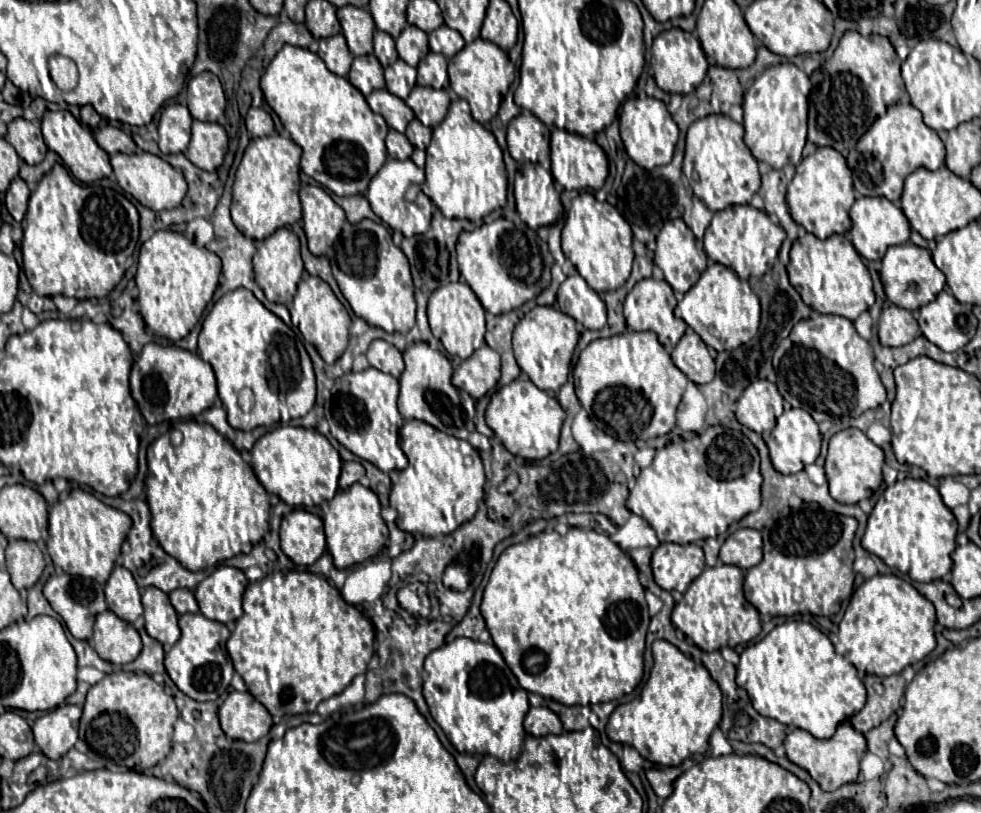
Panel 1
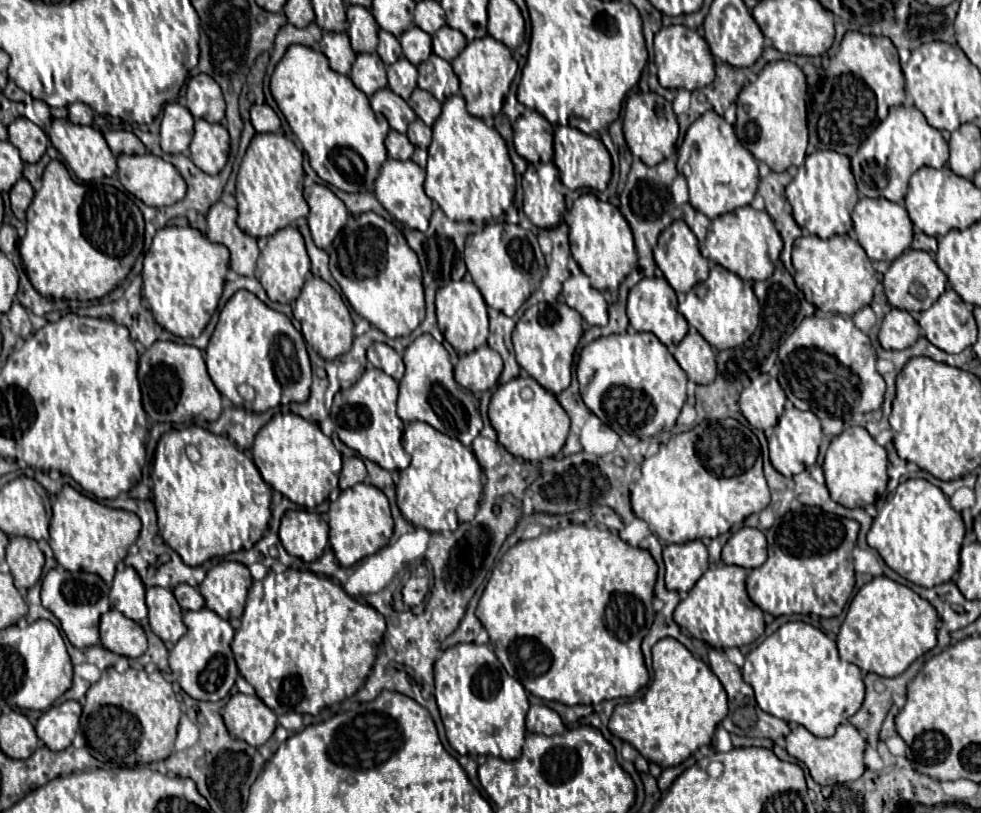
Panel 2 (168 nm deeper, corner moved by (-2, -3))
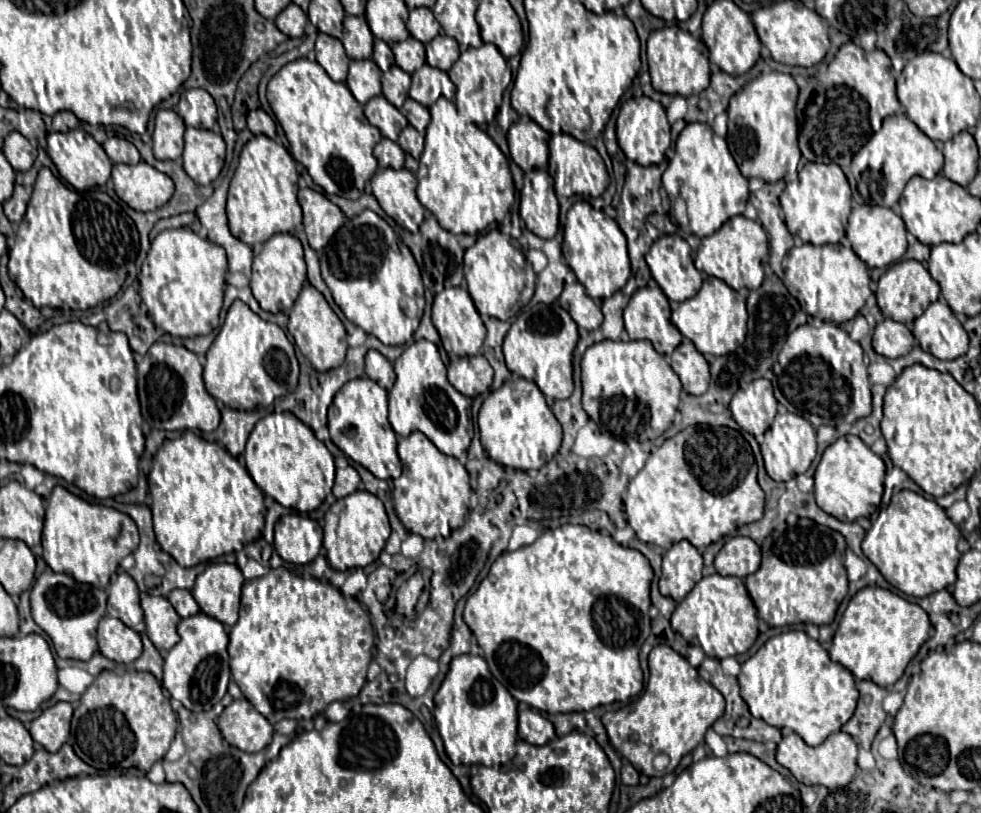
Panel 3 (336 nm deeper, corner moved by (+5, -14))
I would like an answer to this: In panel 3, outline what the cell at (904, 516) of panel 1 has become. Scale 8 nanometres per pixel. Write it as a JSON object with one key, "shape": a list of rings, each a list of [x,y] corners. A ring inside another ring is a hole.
{"shape":[[[901,490],[893,494],[889,506],[879,512],[877,520],[867,530],[865,540],[863,540],[863,554],[877,566],[883,578],[895,588],[899,588],[901,592],[909,596],[929,596],[955,582],[957,578],[955,570],[957,570],[957,562],[961,556],[957,550],[959,538],[961,538],[959,528],[951,522],[951,518],[945,514],[945,510],[937,502],[927,500],[921,494],[915,494],[911,490]]]}

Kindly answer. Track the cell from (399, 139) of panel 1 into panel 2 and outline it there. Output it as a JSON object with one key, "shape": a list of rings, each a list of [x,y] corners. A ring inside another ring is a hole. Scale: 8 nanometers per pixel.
{"shape":[[[390,131],[388,137],[386,137],[386,149],[388,149],[388,155],[392,159],[410,159],[412,153],[414,153],[414,145],[408,141],[406,135],[398,133],[398,131]]]}

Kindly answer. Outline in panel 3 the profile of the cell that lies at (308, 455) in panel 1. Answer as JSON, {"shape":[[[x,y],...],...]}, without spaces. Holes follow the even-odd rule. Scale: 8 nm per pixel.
{"shape":[[[273,412],[261,418],[247,440],[243,458],[255,484],[281,506],[295,508],[297,512],[319,508],[332,491],[335,462],[331,452],[315,438],[313,430],[291,412]]]}

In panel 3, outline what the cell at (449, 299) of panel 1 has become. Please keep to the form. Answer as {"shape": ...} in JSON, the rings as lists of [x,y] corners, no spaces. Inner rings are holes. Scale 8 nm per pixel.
{"shape":[[[451,286],[451,288],[445,288],[443,292],[439,292],[435,296],[435,302],[433,302],[433,324],[441,336],[441,342],[443,342],[443,348],[447,352],[453,352],[457,356],[473,356],[479,352],[479,348],[483,346],[483,340],[485,340],[485,326],[483,326],[483,320],[469,296],[469,292],[461,286]]]}

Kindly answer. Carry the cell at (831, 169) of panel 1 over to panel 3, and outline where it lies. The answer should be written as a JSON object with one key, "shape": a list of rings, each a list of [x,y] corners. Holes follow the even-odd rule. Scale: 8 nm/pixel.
{"shape":[[[807,162],[799,172],[799,180],[787,184],[781,194],[785,224],[793,236],[809,244],[837,244],[845,236],[847,218],[851,212],[851,188],[843,170],[835,164]]]}

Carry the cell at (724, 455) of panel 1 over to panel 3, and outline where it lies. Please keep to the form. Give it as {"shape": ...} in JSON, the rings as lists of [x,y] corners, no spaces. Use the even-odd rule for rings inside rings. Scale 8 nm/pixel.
{"shape":[[[687,426],[649,454],[643,470],[631,478],[623,502],[627,524],[635,530],[641,542],[667,550],[679,540],[689,540],[695,548],[705,548],[723,536],[737,532],[739,526],[761,520],[765,494],[757,484],[757,464],[751,446],[741,432],[725,426]]]}

